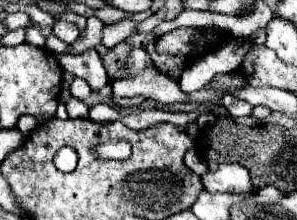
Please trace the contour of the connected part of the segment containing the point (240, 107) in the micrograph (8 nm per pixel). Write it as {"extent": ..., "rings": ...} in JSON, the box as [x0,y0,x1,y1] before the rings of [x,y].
{"extent":[223,93,253,117],"rings":[[[229,93],[223,95],[223,105],[229,111],[231,117],[249,117],[253,115],[253,105],[247,105],[245,101],[239,101],[235,97],[231,97]]]}

